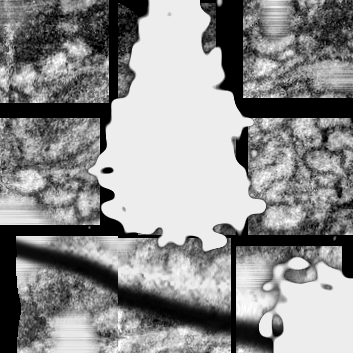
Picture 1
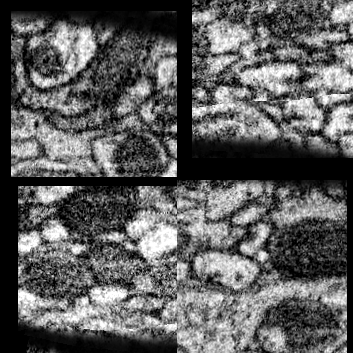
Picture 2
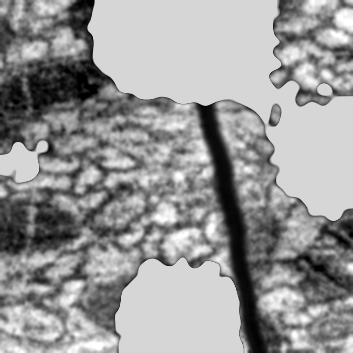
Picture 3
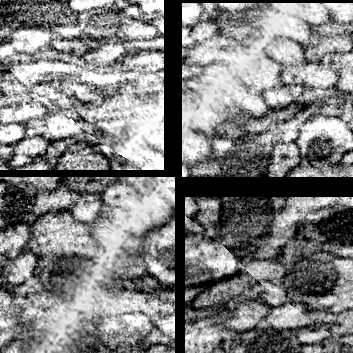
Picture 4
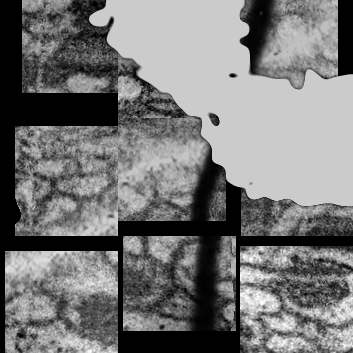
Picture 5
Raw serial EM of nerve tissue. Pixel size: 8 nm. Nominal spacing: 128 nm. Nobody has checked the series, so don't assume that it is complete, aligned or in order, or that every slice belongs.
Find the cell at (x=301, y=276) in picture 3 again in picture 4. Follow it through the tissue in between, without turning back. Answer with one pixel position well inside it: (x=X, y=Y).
(x=271, y=270)

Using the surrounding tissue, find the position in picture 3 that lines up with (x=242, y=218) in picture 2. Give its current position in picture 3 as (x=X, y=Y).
(x=66, y=275)

